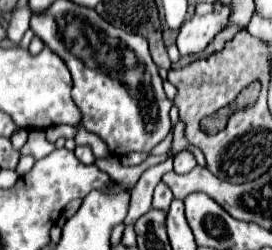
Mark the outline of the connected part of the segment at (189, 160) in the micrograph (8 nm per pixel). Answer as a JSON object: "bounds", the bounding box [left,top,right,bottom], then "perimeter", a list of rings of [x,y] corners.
{"bounds":[173,150,197,174],"perimeter":[[[181,150],[173,158],[173,166],[175,166],[177,174],[187,174],[187,172],[191,172],[197,166],[197,162],[195,162],[195,156],[189,150]]]}

